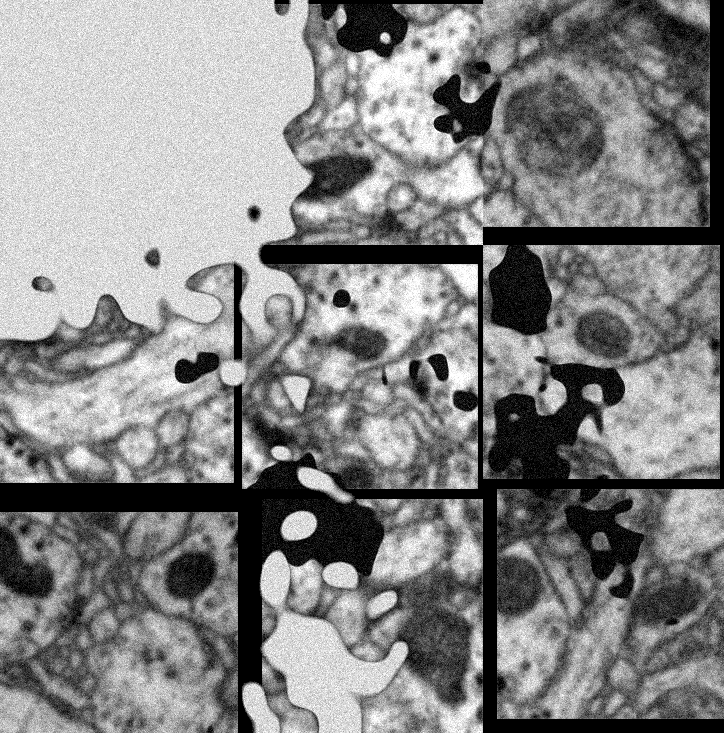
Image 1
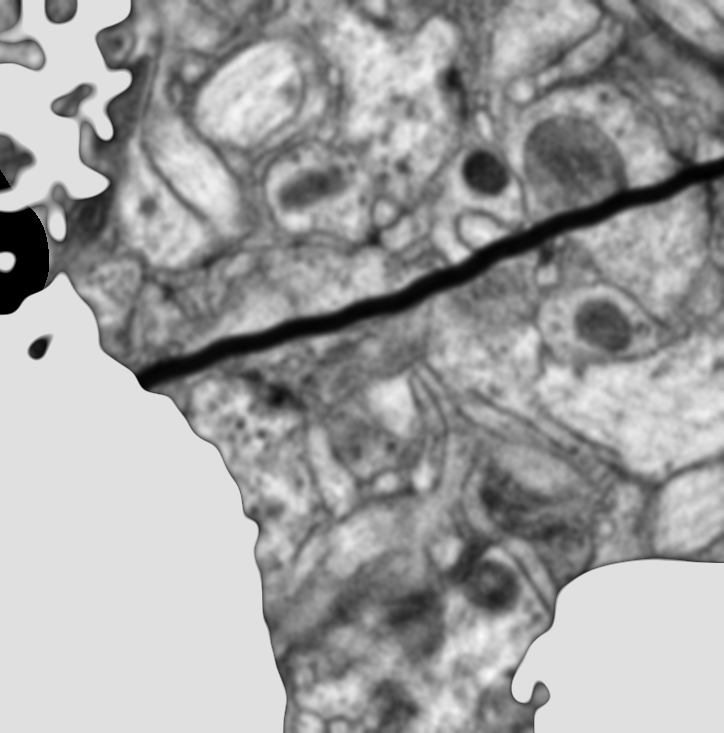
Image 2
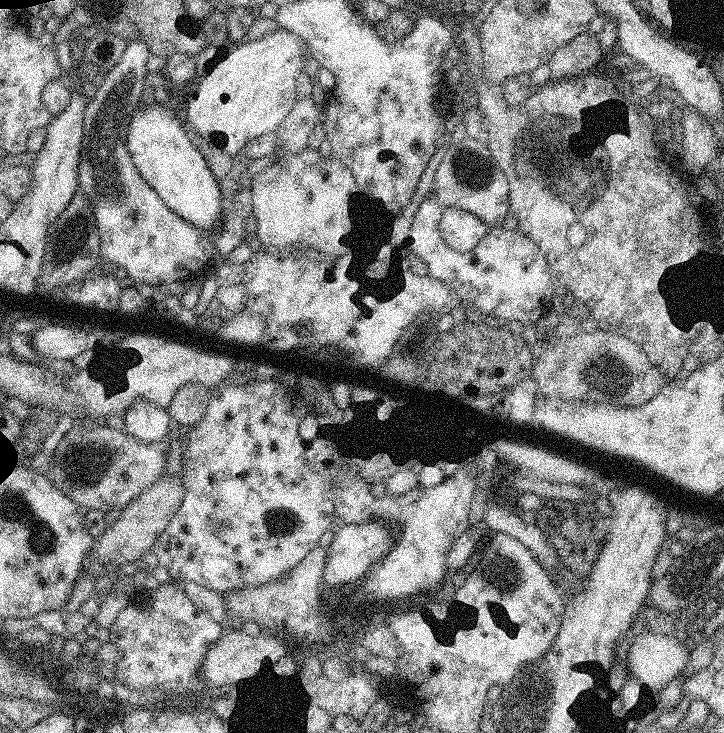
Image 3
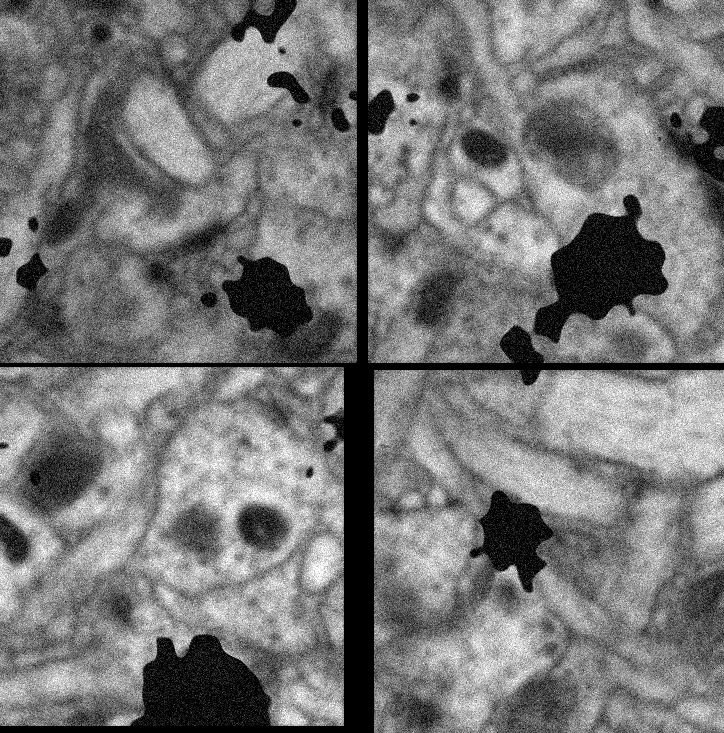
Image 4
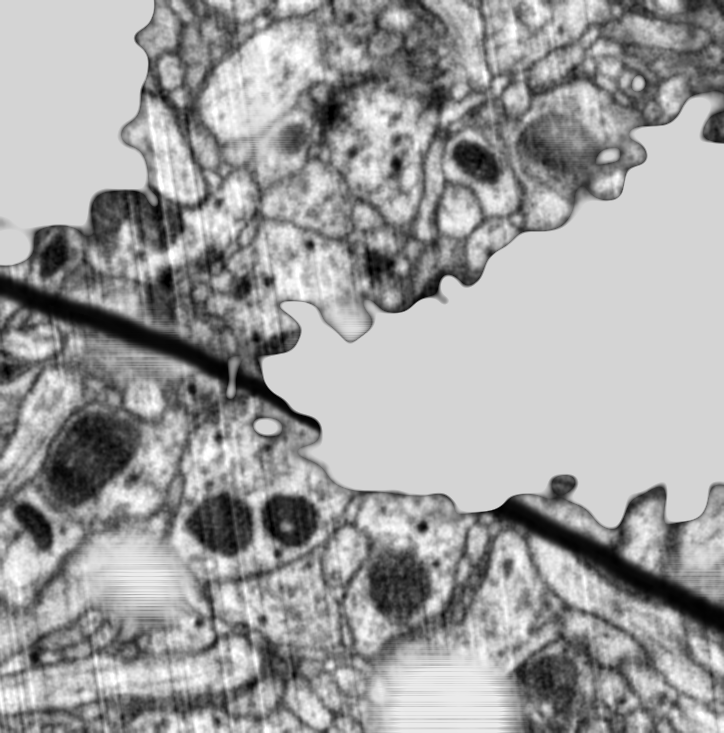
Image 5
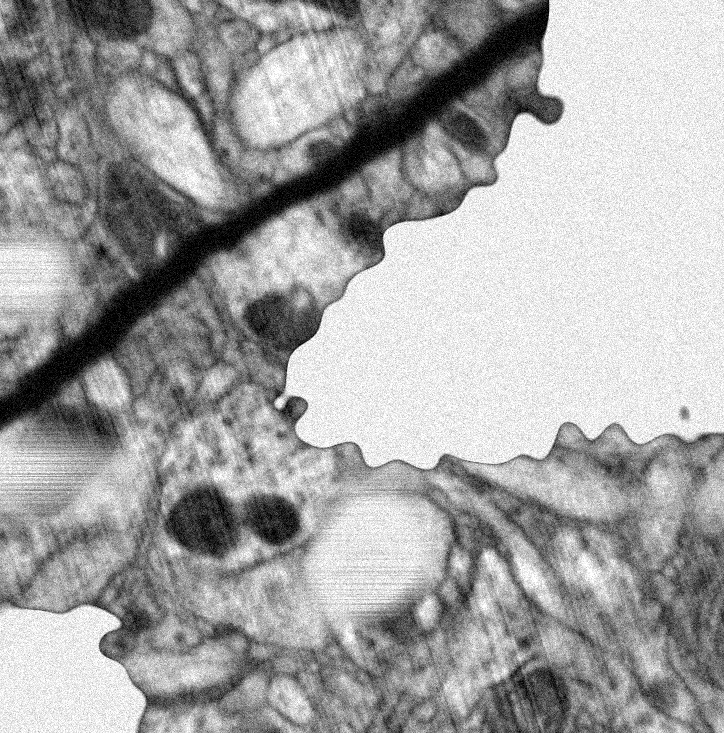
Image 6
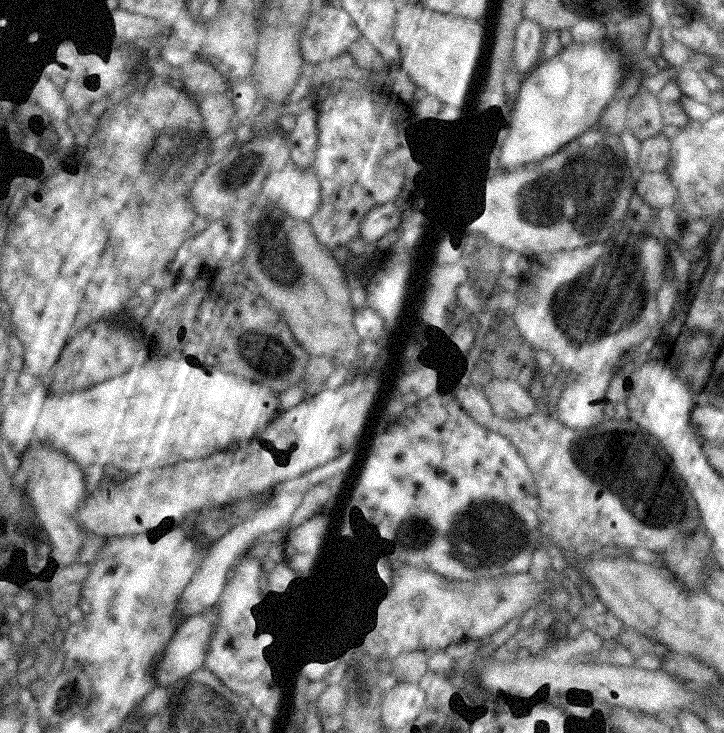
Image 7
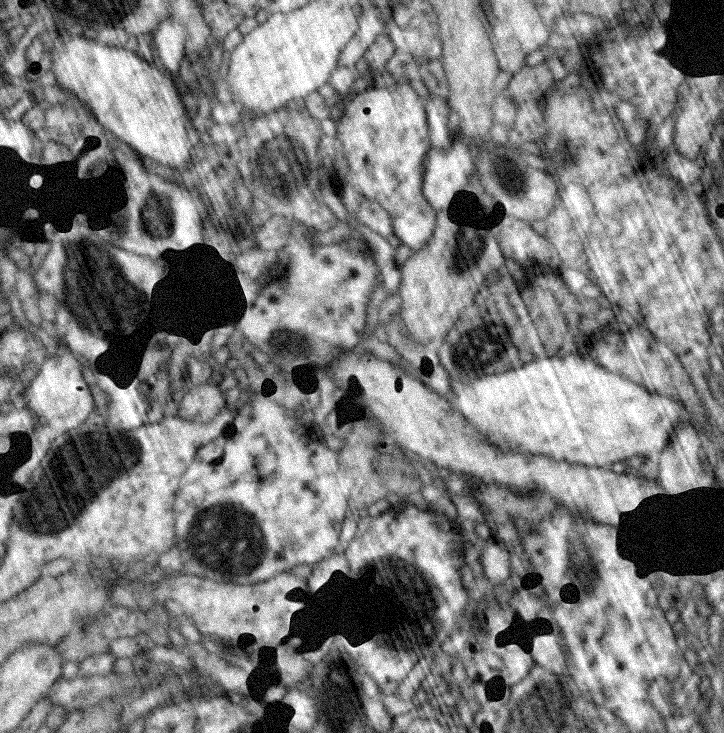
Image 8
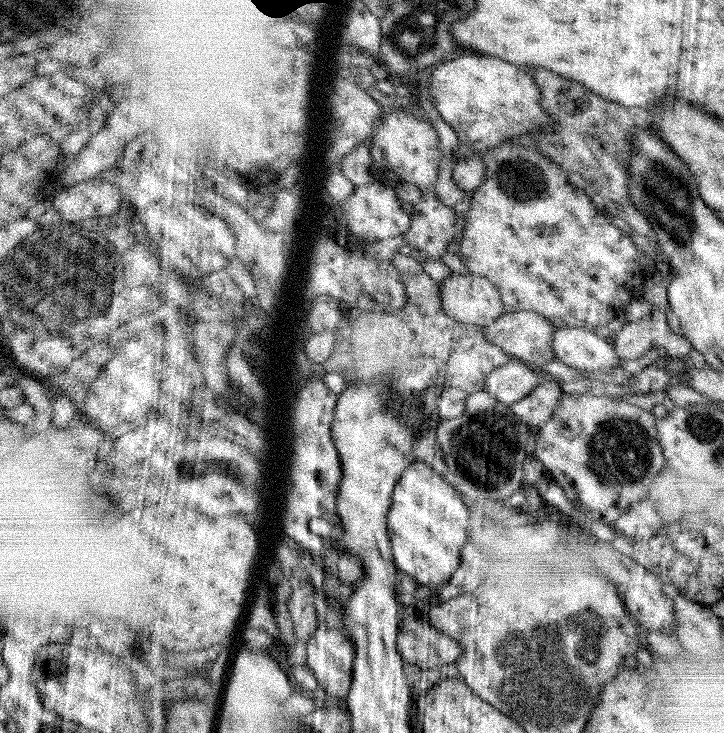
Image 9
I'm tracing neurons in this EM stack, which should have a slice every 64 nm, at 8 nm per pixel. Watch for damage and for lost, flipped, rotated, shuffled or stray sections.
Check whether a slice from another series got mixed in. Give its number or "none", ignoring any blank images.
9

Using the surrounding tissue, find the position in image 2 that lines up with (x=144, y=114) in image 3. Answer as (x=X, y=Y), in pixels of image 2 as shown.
(x=155, y=108)

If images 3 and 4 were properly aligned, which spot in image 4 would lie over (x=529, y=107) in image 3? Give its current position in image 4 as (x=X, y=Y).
(x=539, y=91)

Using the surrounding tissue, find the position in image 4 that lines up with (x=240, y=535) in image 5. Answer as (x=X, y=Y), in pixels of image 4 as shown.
(x=216, y=542)

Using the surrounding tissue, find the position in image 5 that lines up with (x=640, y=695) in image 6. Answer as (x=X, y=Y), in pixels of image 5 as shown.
(x=653, y=673)

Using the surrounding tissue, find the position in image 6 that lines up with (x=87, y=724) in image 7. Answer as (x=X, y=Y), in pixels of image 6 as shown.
(x=645, y=719)

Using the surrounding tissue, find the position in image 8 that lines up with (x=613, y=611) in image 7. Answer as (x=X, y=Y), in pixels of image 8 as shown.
(x=100, y=614)

